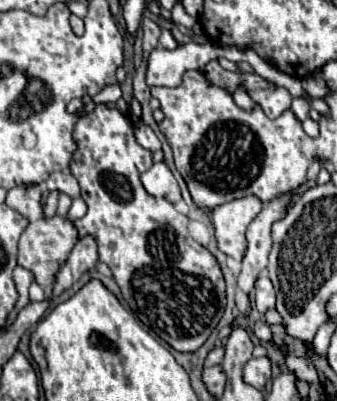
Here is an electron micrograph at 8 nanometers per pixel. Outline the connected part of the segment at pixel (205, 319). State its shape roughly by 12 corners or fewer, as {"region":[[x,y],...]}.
{"region":[[128,117],[78,119],[70,171],[126,303],[176,351],[226,307],[216,257],[146,193]]}

